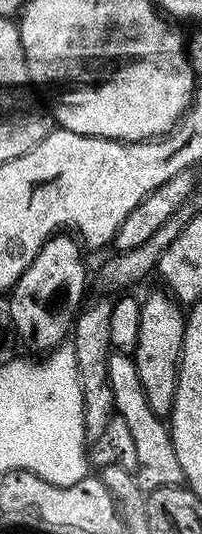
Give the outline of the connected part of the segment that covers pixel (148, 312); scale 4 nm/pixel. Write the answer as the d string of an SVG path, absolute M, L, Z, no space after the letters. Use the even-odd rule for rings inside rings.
M160 290L146 295L140 302L138 344L134 351L134 361L150 408L156 414L168 416L172 413L176 381L180 375L180 353L184 351L186 314L171 294Z

